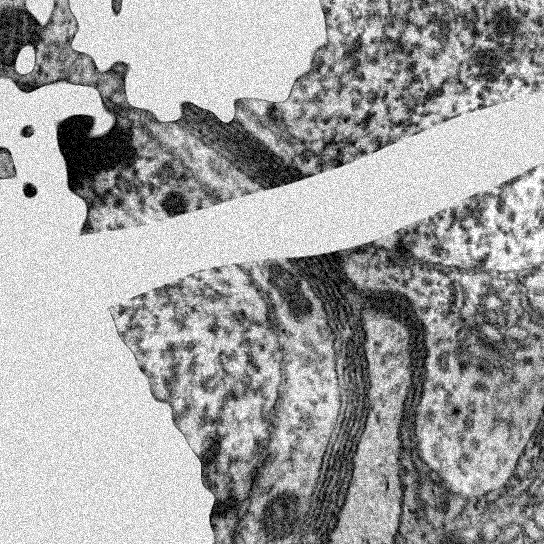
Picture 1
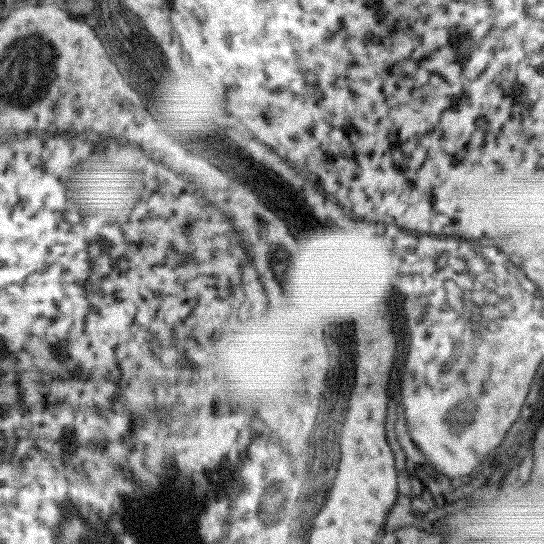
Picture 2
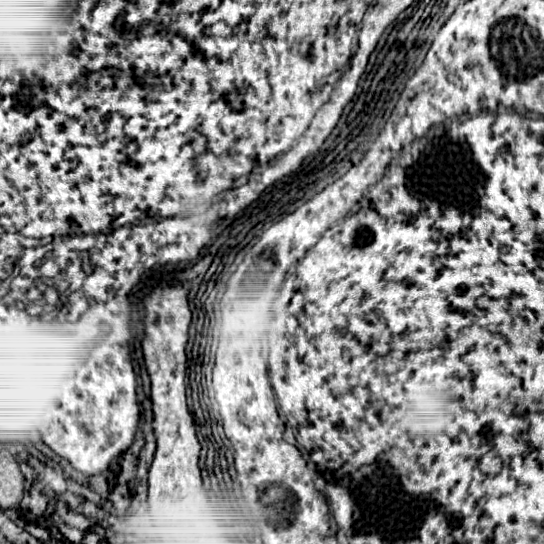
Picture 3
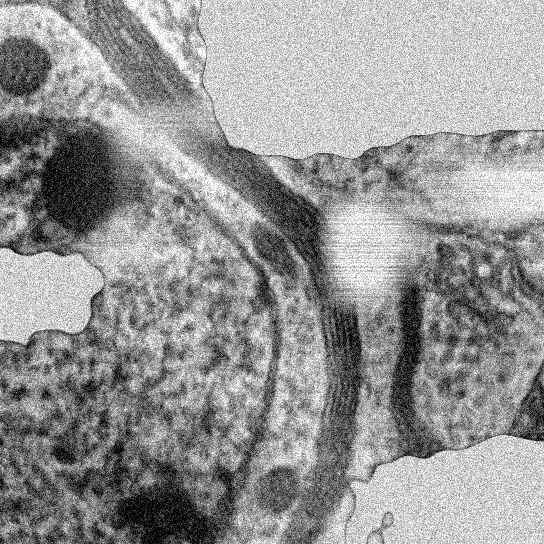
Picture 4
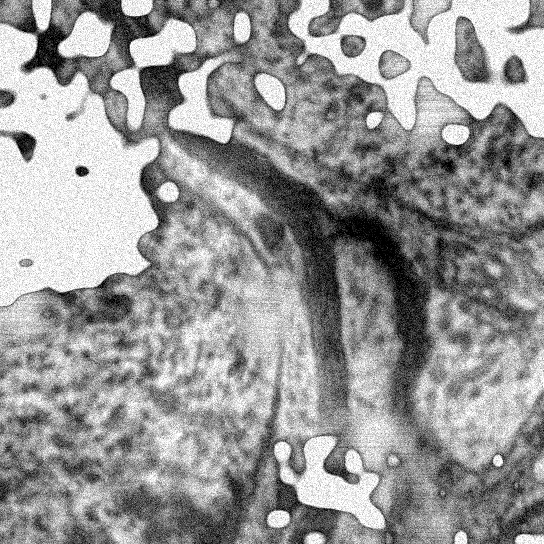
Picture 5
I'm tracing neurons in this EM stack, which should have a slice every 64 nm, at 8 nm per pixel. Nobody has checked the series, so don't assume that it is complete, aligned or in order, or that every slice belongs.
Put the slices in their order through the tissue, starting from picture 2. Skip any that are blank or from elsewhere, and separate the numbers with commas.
2, 3, 1, 4, 5

